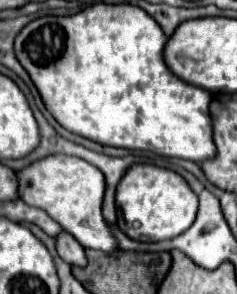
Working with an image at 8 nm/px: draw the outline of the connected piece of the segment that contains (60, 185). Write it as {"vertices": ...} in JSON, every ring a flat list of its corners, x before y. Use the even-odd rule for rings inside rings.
{"vertices":[[48,155,48,159,40,159,16,171,16,177,20,179,20,199,28,205,44,209,64,231,72,233,82,247,104,253,118,251,118,243,102,217,104,175,88,161,68,155]]}

